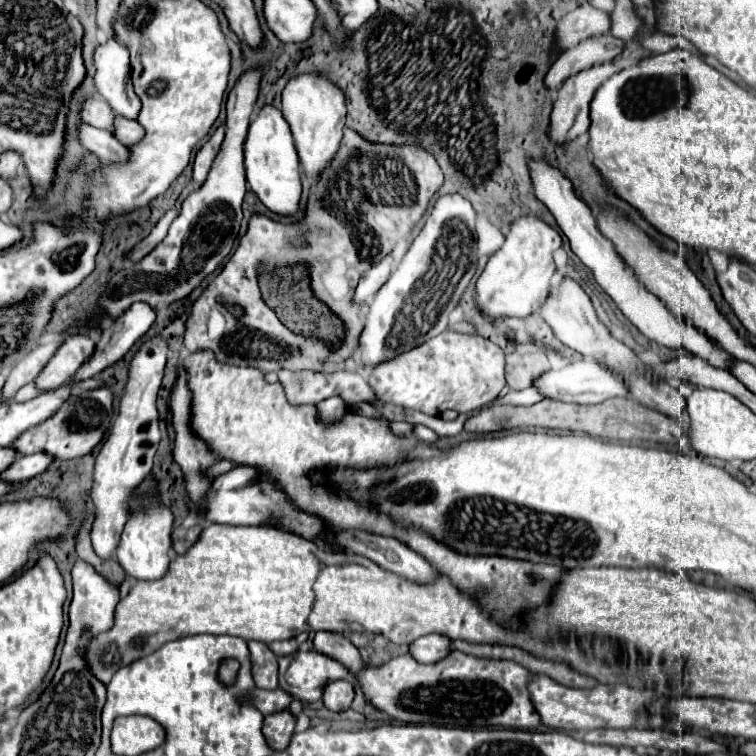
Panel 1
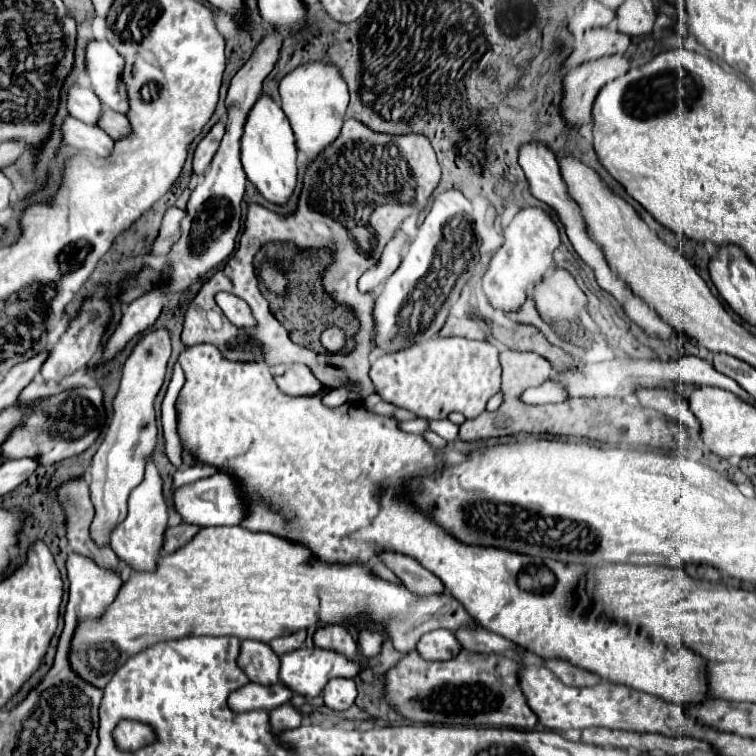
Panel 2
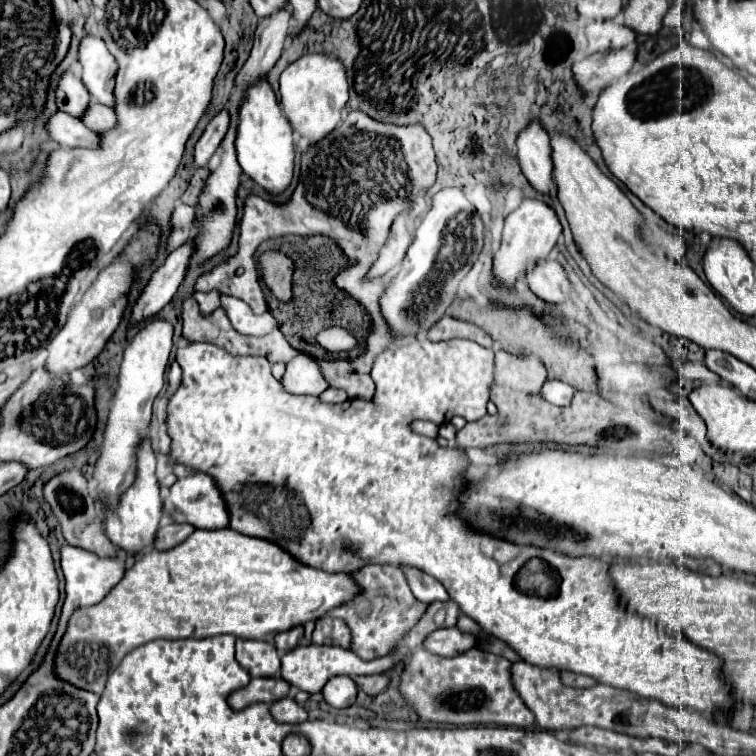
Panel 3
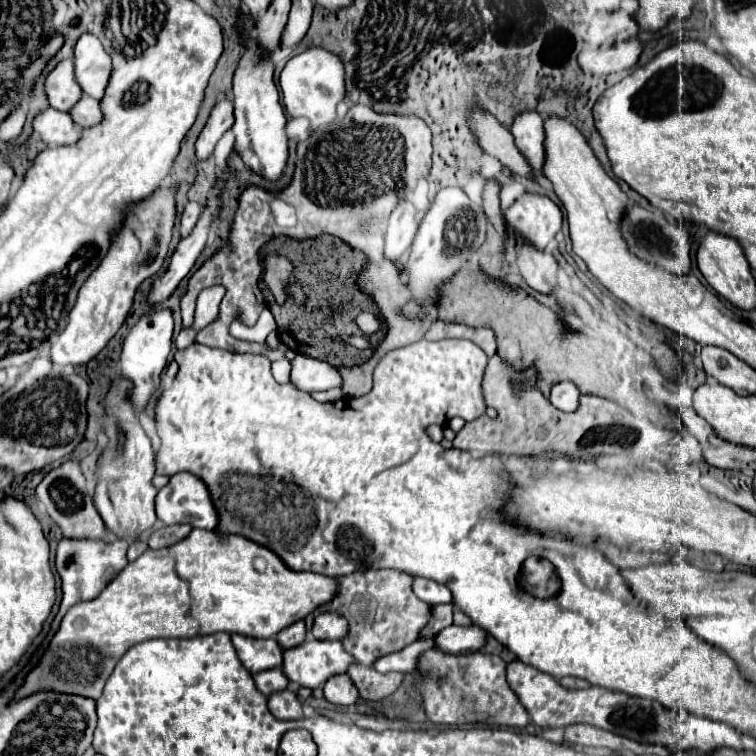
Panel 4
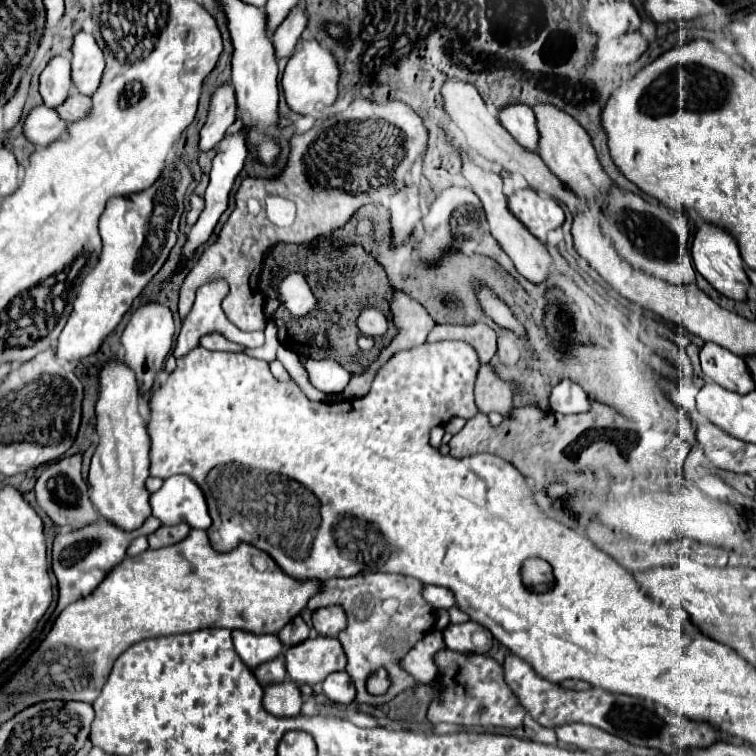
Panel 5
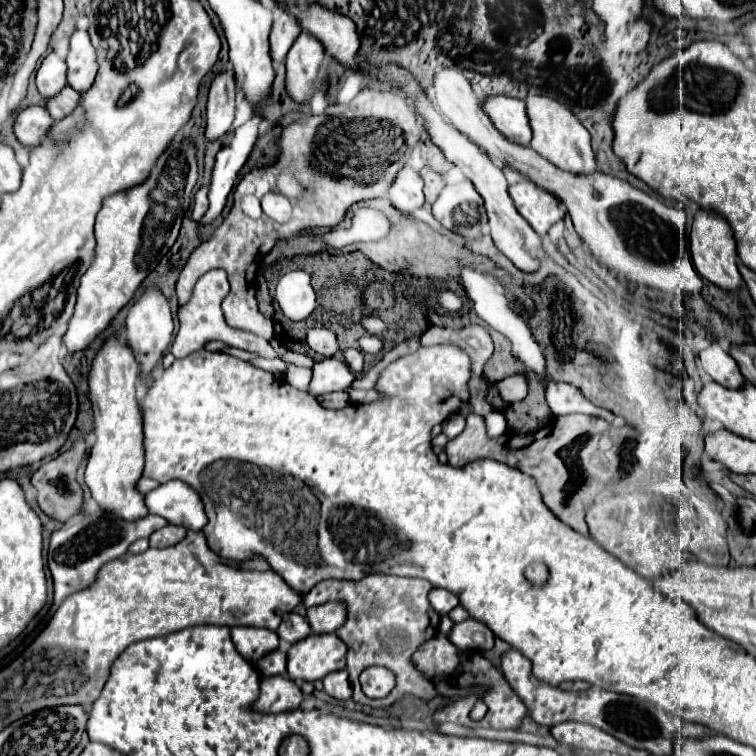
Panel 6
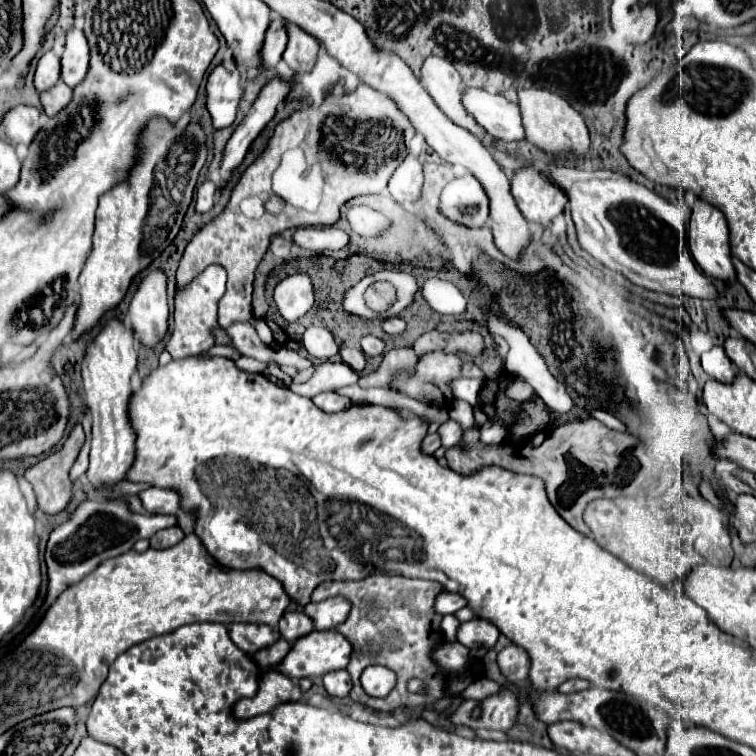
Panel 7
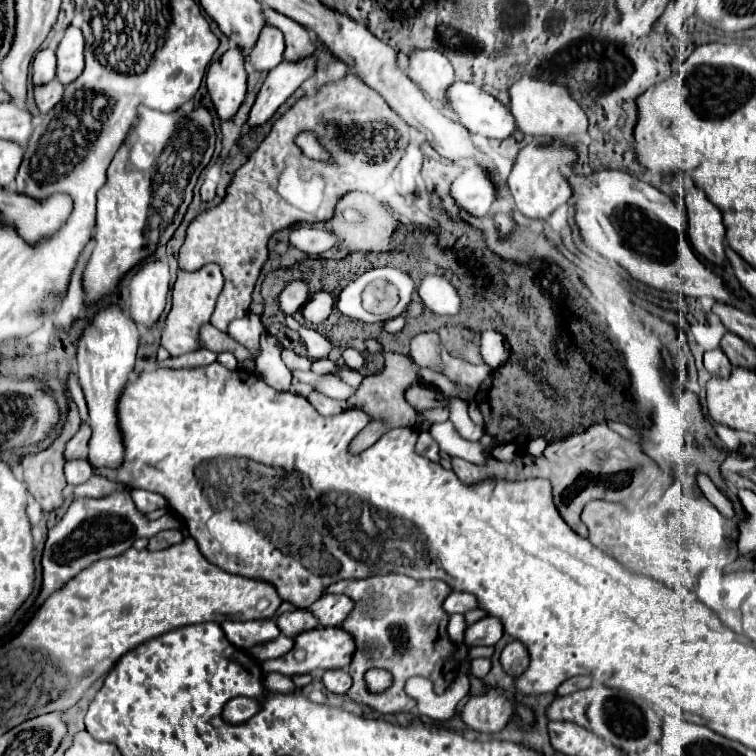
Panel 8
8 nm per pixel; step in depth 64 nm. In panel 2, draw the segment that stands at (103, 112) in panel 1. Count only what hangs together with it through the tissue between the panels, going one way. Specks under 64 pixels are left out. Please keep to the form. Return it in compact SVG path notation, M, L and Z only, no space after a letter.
M70 86L68 96L66 96L66 106L68 106L70 116L86 124L98 124L104 112L100 98L88 86Z

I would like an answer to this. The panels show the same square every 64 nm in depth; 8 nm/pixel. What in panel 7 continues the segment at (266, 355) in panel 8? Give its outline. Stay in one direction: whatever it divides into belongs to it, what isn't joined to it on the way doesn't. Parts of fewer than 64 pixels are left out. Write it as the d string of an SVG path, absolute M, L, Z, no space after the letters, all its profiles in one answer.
M270 362L270 368L268 368L264 374L270 376L272 382L276 382L276 384L280 384L280 386L290 386L290 376L286 376L286 374L278 368L276 362Z

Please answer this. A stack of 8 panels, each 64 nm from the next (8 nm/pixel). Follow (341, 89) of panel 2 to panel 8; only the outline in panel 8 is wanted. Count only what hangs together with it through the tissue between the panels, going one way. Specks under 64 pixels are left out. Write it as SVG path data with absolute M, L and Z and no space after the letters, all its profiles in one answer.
M266 6L264 14L266 22L280 28L286 38L286 60L302 60L304 56L312 56L316 52L316 42L308 36L308 30L304 26Z

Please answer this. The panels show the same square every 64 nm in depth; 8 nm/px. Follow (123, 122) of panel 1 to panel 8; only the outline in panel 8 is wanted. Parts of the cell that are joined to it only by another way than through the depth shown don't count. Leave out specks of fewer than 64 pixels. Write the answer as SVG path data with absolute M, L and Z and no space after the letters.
M52 80L52 82L44 84L44 86L36 86L34 96L36 96L36 104L38 104L40 112L46 114L56 104L60 104L60 100L64 100L64 86L58 80Z

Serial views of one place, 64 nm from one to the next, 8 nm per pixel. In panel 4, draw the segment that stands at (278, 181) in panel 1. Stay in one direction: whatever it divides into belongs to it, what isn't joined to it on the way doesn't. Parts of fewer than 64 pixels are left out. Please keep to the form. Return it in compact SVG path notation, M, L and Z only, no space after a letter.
M246 16L240 24L246 36L246 46L248 52L240 58L238 70L234 74L234 150L238 152L240 160L244 162L246 168L256 172L258 176L278 182L288 166L288 134L286 134L286 114L278 102L278 90L274 86L272 74L274 74L274 64L272 60L260 60L260 50L254 44L254 18Z

